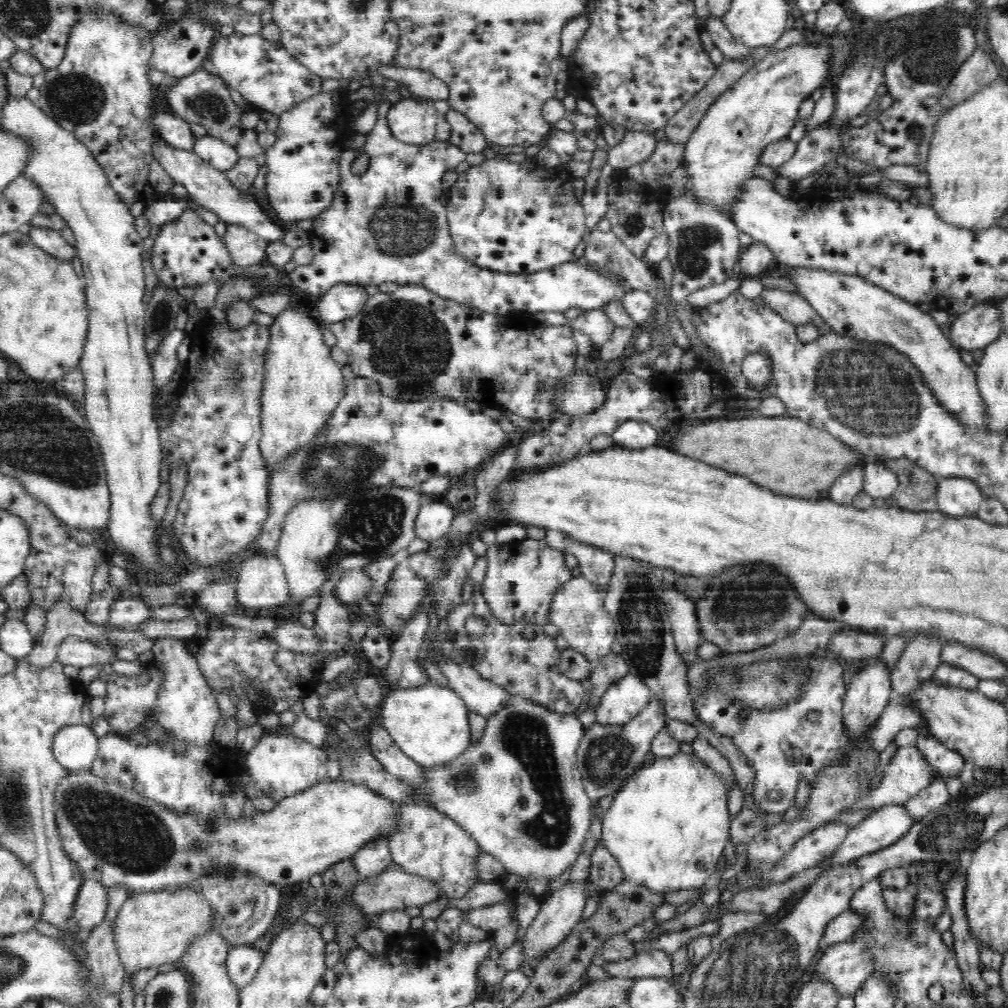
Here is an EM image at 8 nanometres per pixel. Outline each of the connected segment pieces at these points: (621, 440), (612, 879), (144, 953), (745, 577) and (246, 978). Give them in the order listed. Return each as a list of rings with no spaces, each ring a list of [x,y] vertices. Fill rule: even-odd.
[[[629,420],[616,429],[613,440],[616,447],[634,452],[658,446],[660,434],[648,423]]]
[[[602,844],[595,849],[591,861],[588,882],[596,885],[602,892],[612,892],[625,881],[624,874],[618,867],[616,860],[608,853],[608,850],[602,847]]]
[[[186,886],[186,890],[177,895],[170,895],[166,891],[134,892],[120,907],[118,914],[112,918],[110,939],[114,941],[114,949],[116,949],[120,967],[124,968],[126,976],[132,976],[141,970],[150,970],[150,968],[158,968],[158,966],[166,966],[166,964],[176,966],[180,956],[184,954],[184,948],[192,940],[192,936],[200,934],[208,926],[208,922],[213,923],[210,911],[191,887]]]
[[[734,567],[725,570],[725,573],[708,585],[708,596],[697,604],[702,633],[706,636],[707,642],[718,646],[722,654],[751,652],[769,646],[779,638],[796,633],[800,629],[802,620],[808,616],[807,609],[797,596],[794,596],[792,590],[776,590],[776,588],[790,588],[790,586],[784,578],[768,567]]]
[[[254,946],[231,947],[227,956],[227,967],[232,982],[239,988],[250,984],[263,965],[266,953]]]

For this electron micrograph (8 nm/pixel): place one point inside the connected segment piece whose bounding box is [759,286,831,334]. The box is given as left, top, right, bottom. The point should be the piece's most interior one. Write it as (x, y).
(788, 305)

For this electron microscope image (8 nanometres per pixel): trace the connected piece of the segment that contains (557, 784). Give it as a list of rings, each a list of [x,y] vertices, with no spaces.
[[[511,696],[511,705],[505,708],[505,711],[498,713],[490,722],[487,722],[486,736],[484,740],[479,742],[479,745],[470,745],[469,749],[465,752],[464,756],[452,761],[449,765],[444,765],[442,768],[426,770],[428,777],[429,789],[431,792],[432,800],[437,806],[437,811],[442,814],[448,815],[459,827],[462,827],[476,845],[480,852],[485,852],[494,856],[502,863],[507,874],[514,874],[522,876],[527,882],[534,881],[534,883],[546,883],[552,880],[558,880],[560,876],[564,876],[568,870],[576,865],[578,856],[582,854],[582,846],[586,842],[586,836],[589,834],[590,824],[592,824],[592,805],[591,798],[585,791],[580,771],[576,762],[576,753],[578,747],[581,745],[587,733],[584,726],[579,722],[576,715],[556,715],[528,702],[522,701],[520,697]]]

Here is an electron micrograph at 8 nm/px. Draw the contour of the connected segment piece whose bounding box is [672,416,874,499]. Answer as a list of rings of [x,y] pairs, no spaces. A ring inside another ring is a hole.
[[[758,416],[752,420],[716,420],[704,422],[694,426],[694,430],[680,433],[672,442],[676,451],[688,458],[698,460],[704,464],[724,468],[726,472],[749,478],[752,482],[773,490],[776,494],[786,494],[798,498],[819,498],[849,470],[863,468],[872,458],[868,458],[851,446],[839,441],[832,434],[810,426],[806,421],[786,416],[763,417]]]

